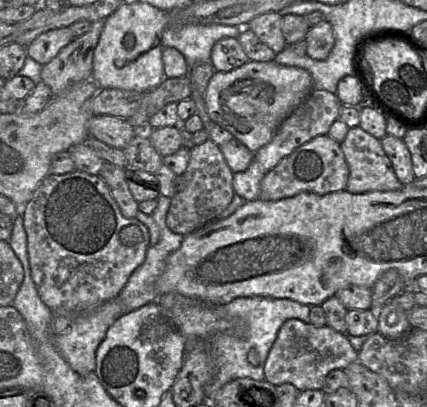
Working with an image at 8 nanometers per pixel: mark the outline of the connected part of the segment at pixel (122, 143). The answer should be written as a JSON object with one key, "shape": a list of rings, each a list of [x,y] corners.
{"shape":[[[111,115],[90,116],[87,129],[89,136],[118,149],[126,148],[136,135],[128,120]]]}

